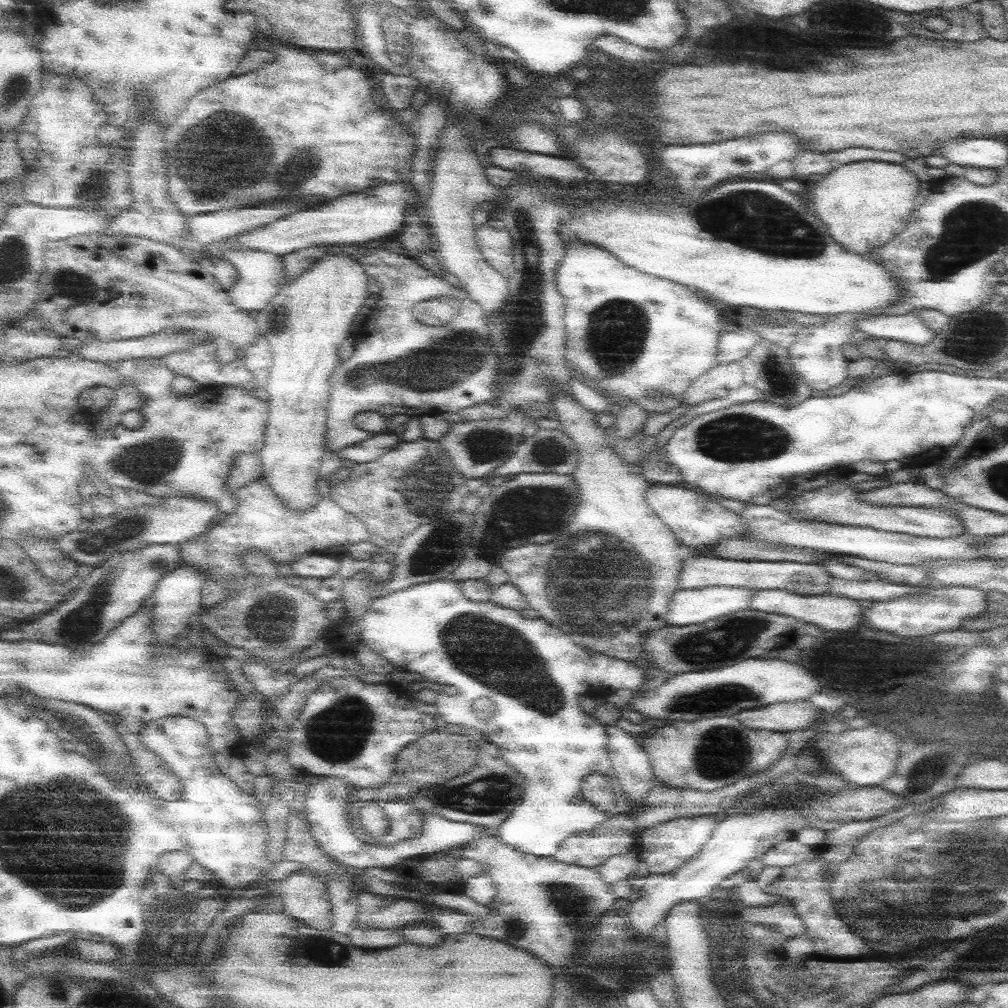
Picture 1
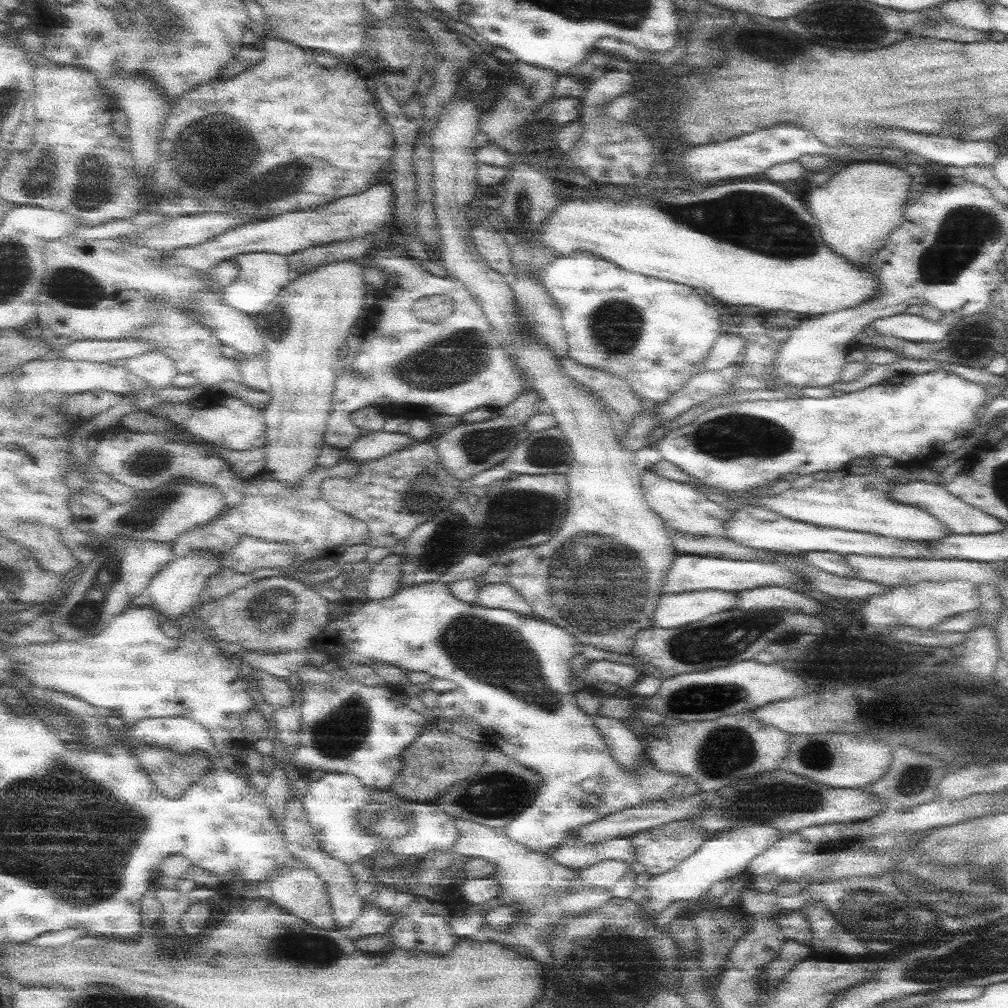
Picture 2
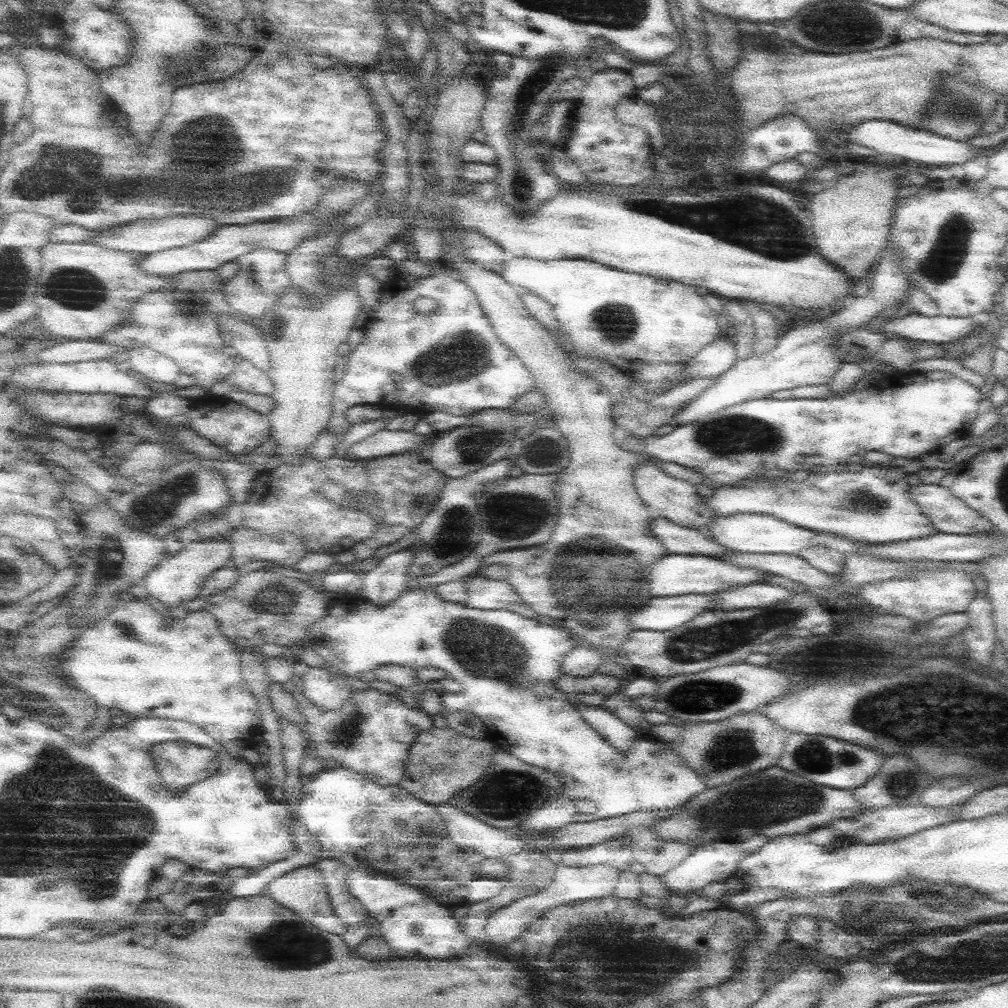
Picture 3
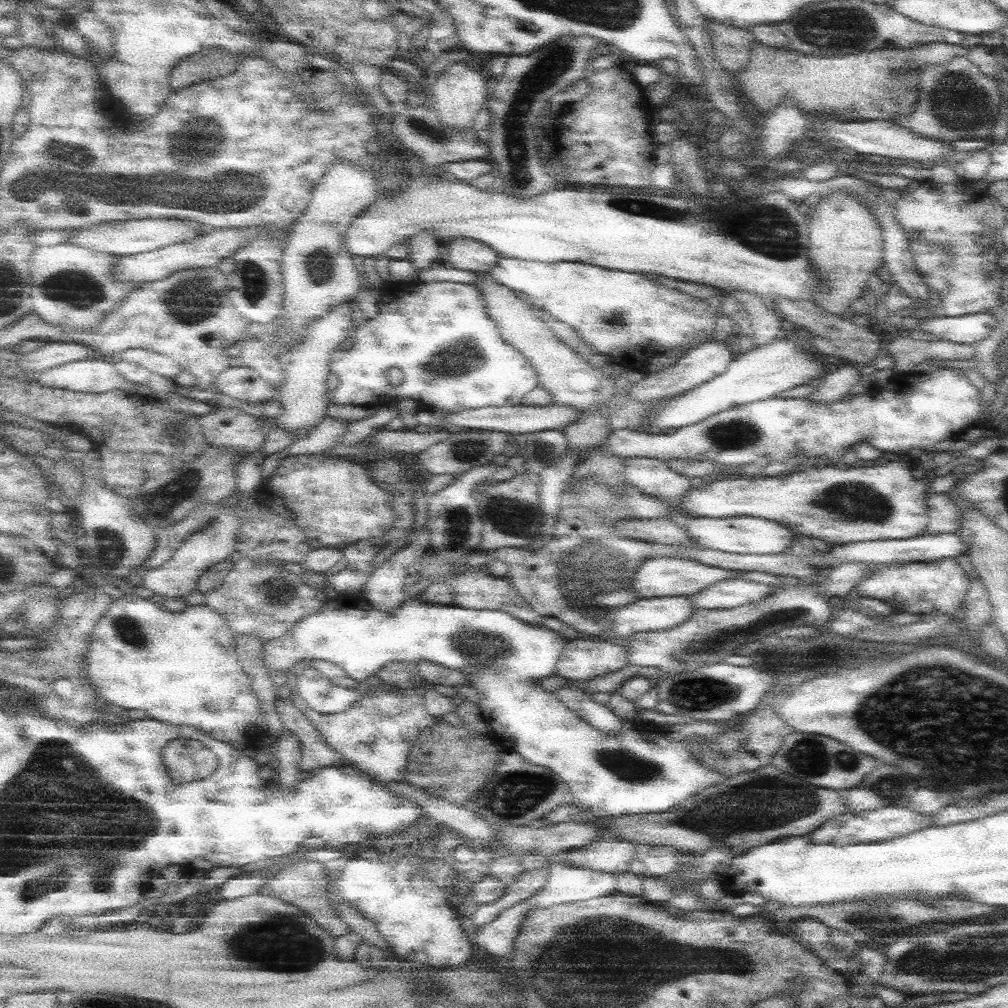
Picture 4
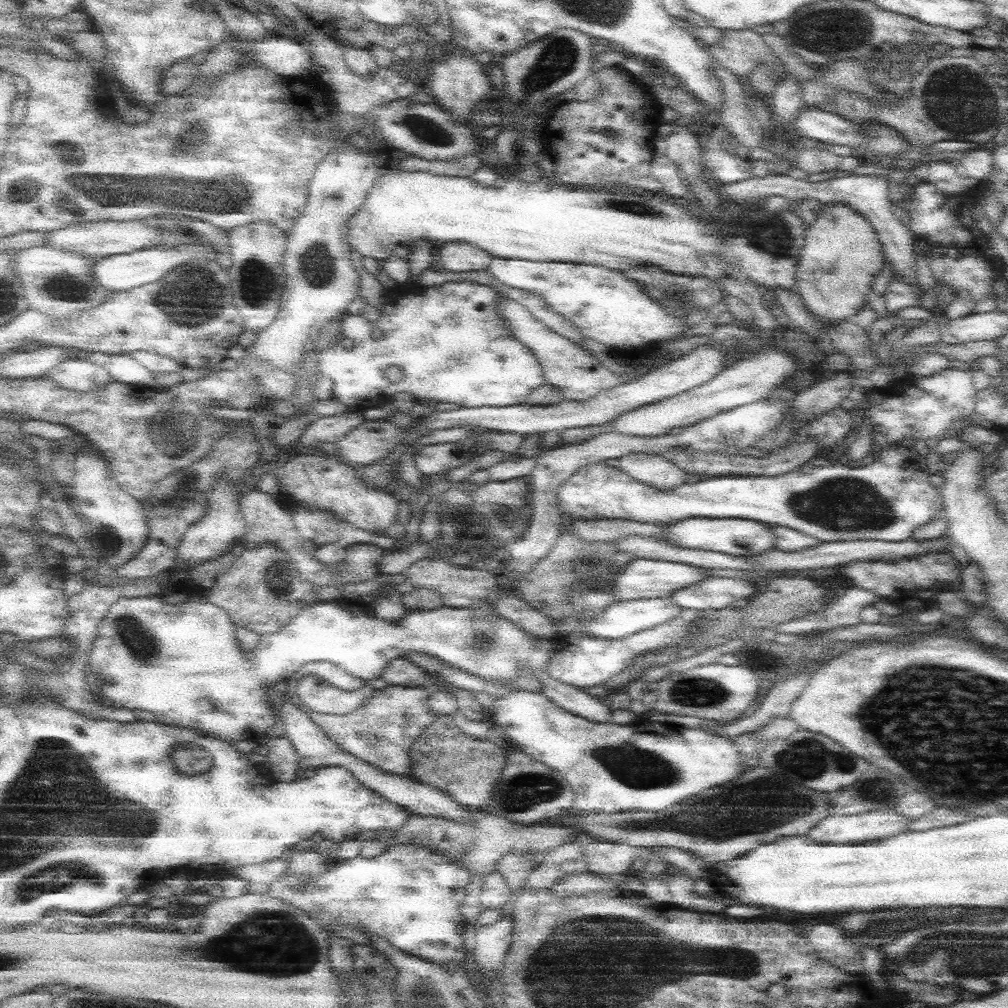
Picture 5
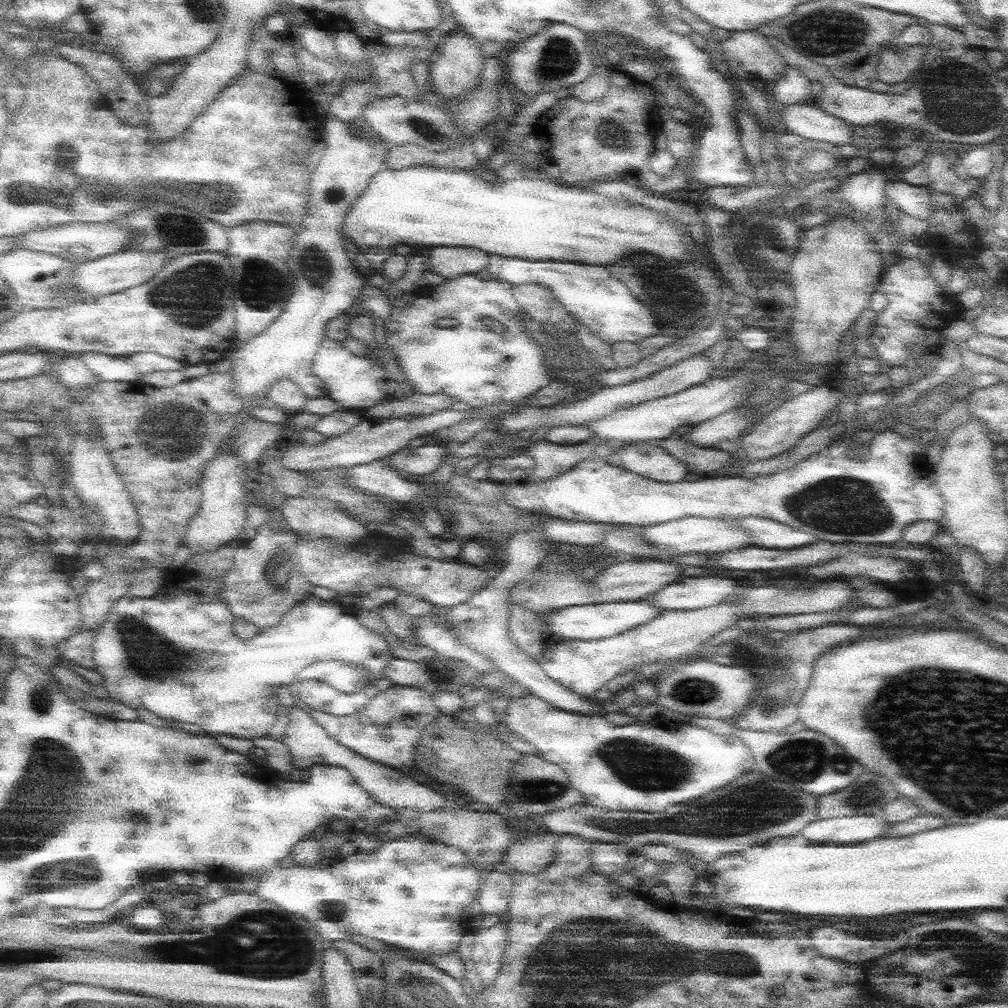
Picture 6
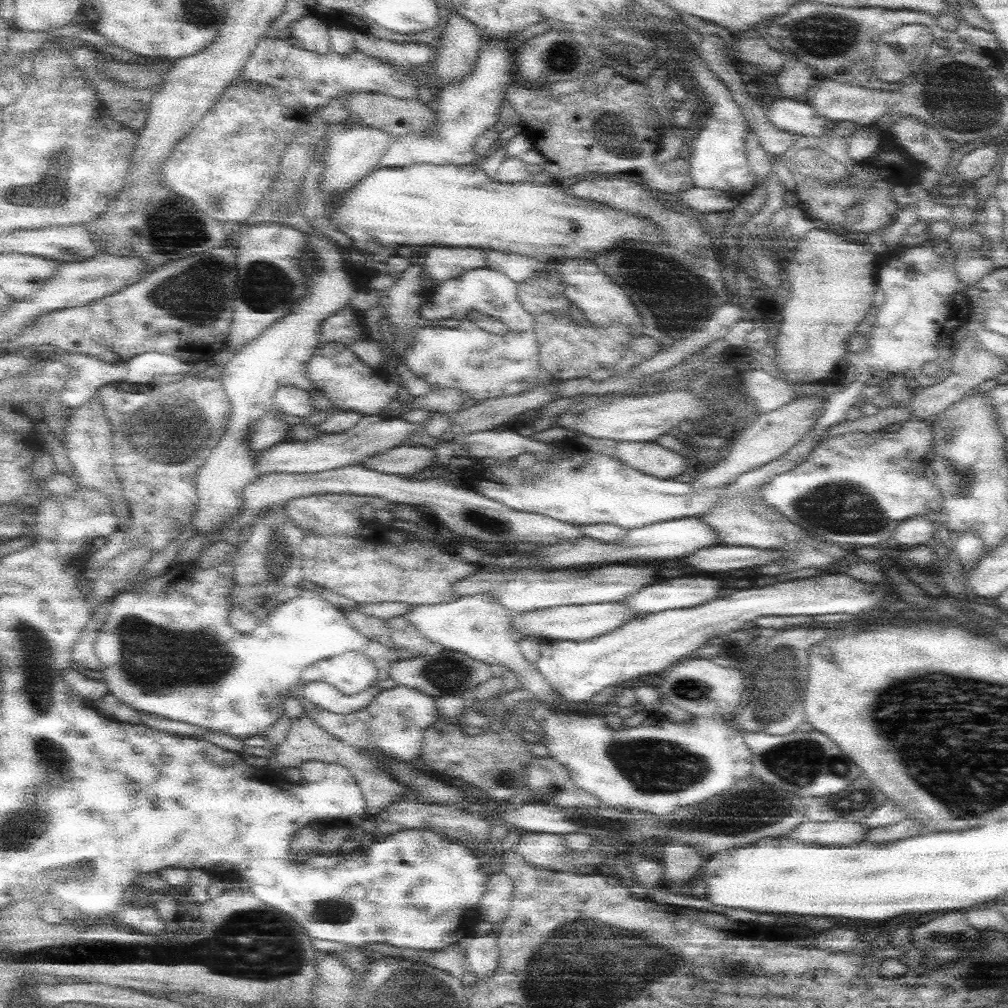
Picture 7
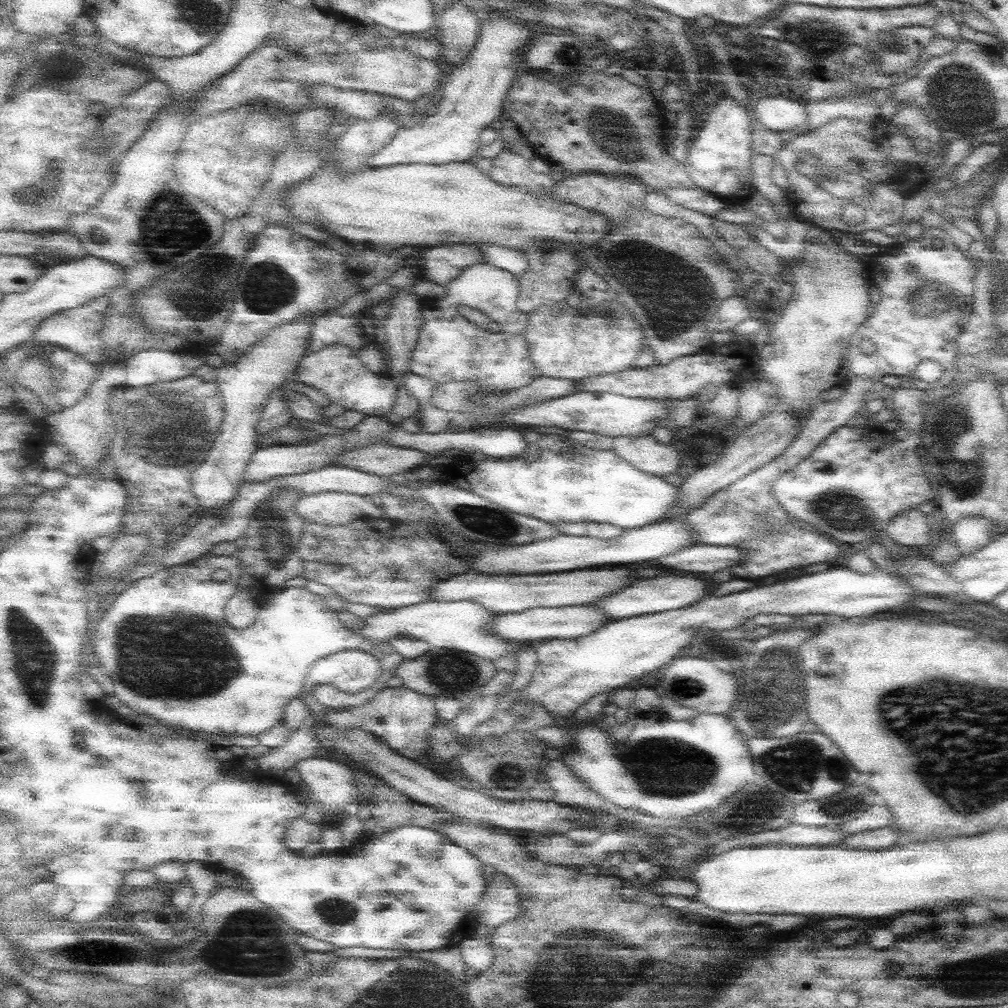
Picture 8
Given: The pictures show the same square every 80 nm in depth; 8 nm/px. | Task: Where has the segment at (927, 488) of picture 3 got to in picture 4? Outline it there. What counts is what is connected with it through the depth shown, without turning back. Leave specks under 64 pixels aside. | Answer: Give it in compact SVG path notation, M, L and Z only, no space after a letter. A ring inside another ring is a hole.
M948 492L927 494L926 515L928 524L925 534L956 533L961 528L961 508L950 498Z

